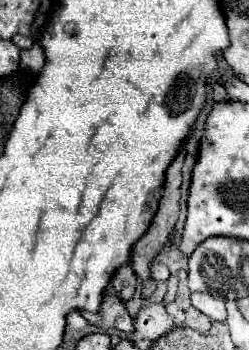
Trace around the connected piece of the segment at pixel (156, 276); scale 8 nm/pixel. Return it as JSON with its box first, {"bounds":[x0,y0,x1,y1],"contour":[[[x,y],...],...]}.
{"bounds":[151,262,169,282],"contour":[[[153,262],[151,264],[151,276],[155,282],[165,282],[169,278],[169,268],[163,262]]]}

